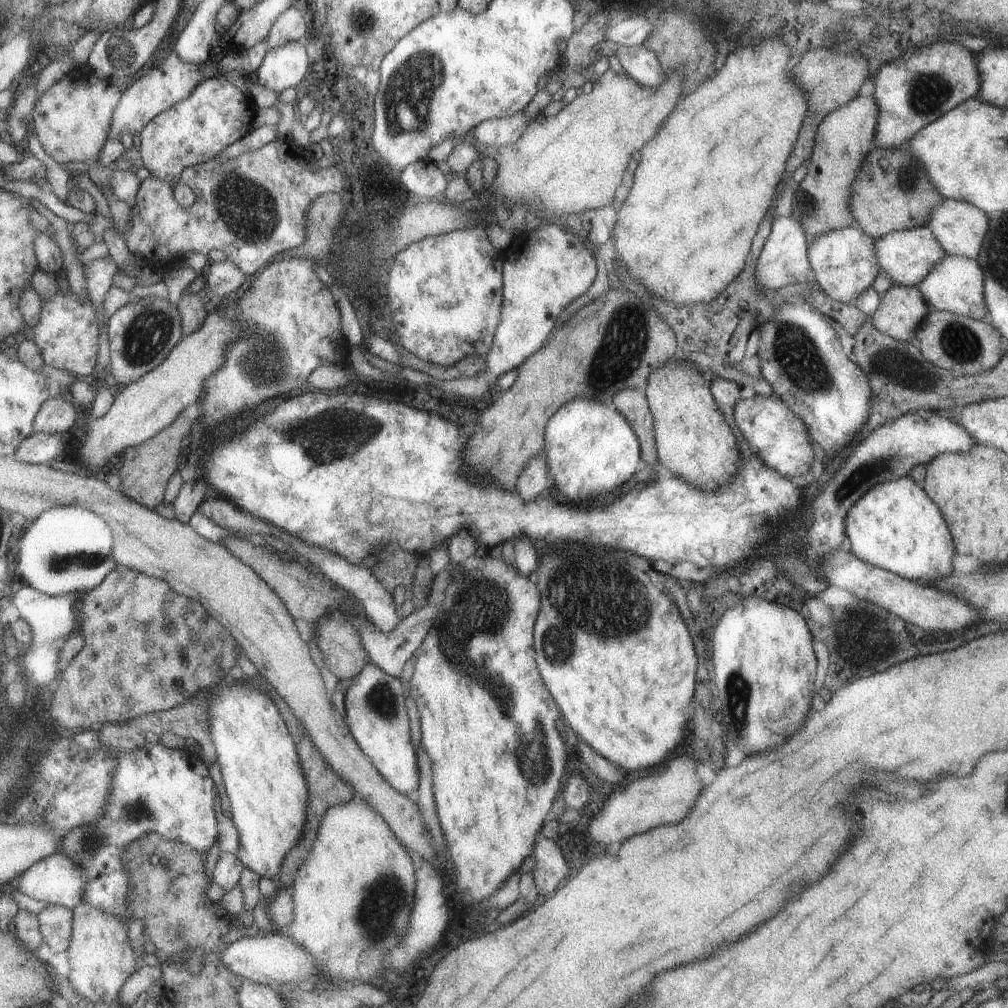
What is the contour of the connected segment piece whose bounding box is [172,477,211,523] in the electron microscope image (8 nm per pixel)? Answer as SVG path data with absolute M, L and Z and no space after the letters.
M201 477L182 483L177 496L172 502L174 518L179 522L187 523L188 518L196 511L196 506L210 492L209 484Z

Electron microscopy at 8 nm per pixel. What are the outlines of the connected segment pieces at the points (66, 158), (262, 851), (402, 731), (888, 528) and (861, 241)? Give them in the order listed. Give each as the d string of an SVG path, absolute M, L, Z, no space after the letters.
M83 64L72 68L39 98L31 116L32 127L40 136L40 141L47 154L58 163L73 161L86 162L88 177L102 192L108 212L114 221L112 226L117 233L125 234L130 225L130 206L119 200L111 190L110 182L114 171L98 164L98 152L108 138L111 115L120 97L120 90L108 80L93 74L89 65Z
M227 674L213 689L209 690L210 701L208 711L210 719L208 731L214 742L214 753L216 754L216 762L218 762L222 774L223 790L225 790L225 794L229 800L231 820L238 832L239 848L236 851L237 858L250 871L255 872L255 874L258 874L260 877L265 876L276 883L280 876L281 861L284 859L287 852L289 852L302 837L306 819L306 805L308 804L308 788L293 739L274 702L266 694L260 693L251 687L243 678L235 680Z
M367 663L349 682L344 694L344 722L363 754L375 770L399 794L414 797L418 790L416 751L411 744L409 716L403 703L403 691L398 677L385 674L373 663Z
M901 477L872 486L847 511L844 534L850 542L850 552L859 560L889 571L901 578L931 584L948 577L954 571L952 560L956 555L951 533L939 507L925 494L911 477Z
M859 226L845 227L821 233L806 247L814 280L820 289L834 301L848 304L865 289L872 286L878 275L874 239Z

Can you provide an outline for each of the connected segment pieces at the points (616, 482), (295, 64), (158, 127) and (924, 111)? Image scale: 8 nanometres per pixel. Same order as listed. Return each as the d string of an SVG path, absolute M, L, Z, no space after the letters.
M576 398L567 401L562 404L550 417L544 426L544 457L546 458L546 467L548 475L552 480L552 484L555 485L555 492L561 494L565 498L565 502L570 502L573 505L578 505L579 507L587 507L593 504L595 500L603 500L605 496L609 496L609 493L618 492L618 488L625 484L633 474L638 470L643 468L644 462L641 458L641 451L639 448L639 441L633 432L633 429L627 424L627 421L621 416L614 408L606 407L600 402L586 399L586 398Z
M301 41L273 47L267 51L256 71L256 82L279 94L285 88L296 88L303 81L308 56Z
M219 75L199 81L191 92L180 101L173 103L169 108L157 113L140 132L139 154L151 177L175 183L184 168L204 163L218 156L221 150L235 140L247 135L250 130L255 107L247 93L233 86L227 76Z
M949 40L912 49L914 52L909 56L901 54L877 67L871 95L877 105L874 128L876 147L892 149L904 146L926 124L960 102L978 97L980 78L969 49Z

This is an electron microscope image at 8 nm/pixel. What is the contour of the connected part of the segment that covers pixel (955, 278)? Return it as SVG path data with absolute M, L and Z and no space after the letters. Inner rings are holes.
M946 254L941 262L936 264L919 284L916 284L916 287L929 307L991 324L984 303L983 281L980 264L975 259Z

